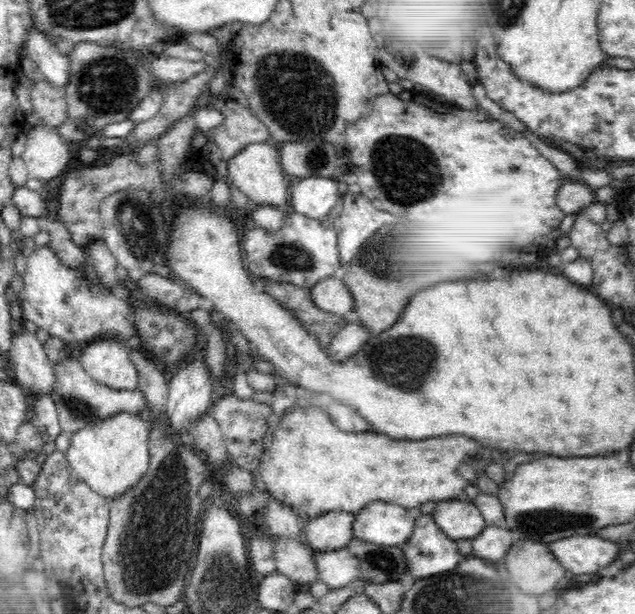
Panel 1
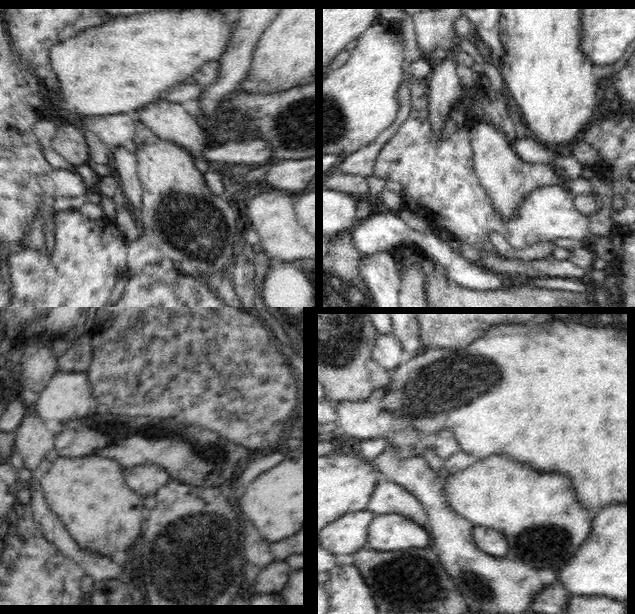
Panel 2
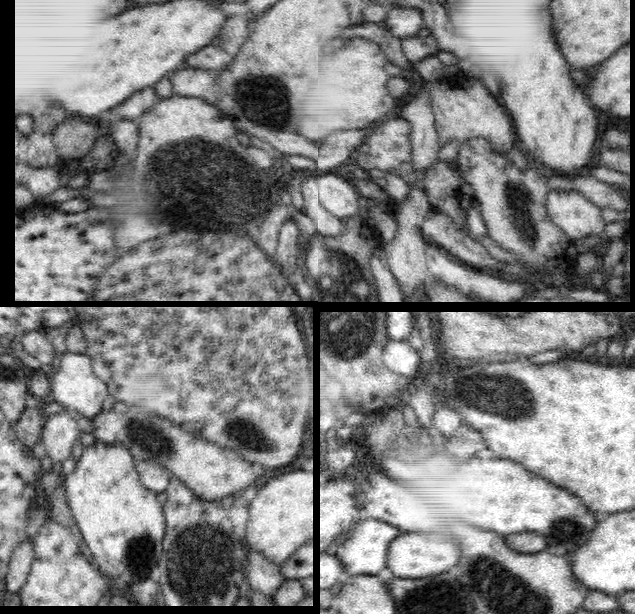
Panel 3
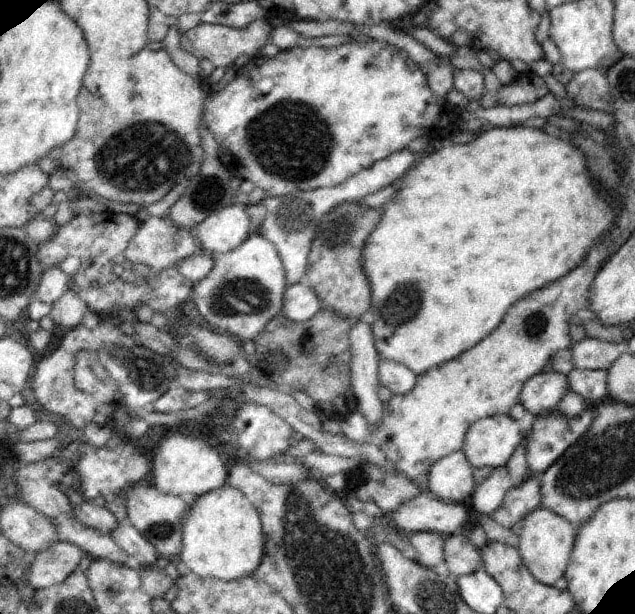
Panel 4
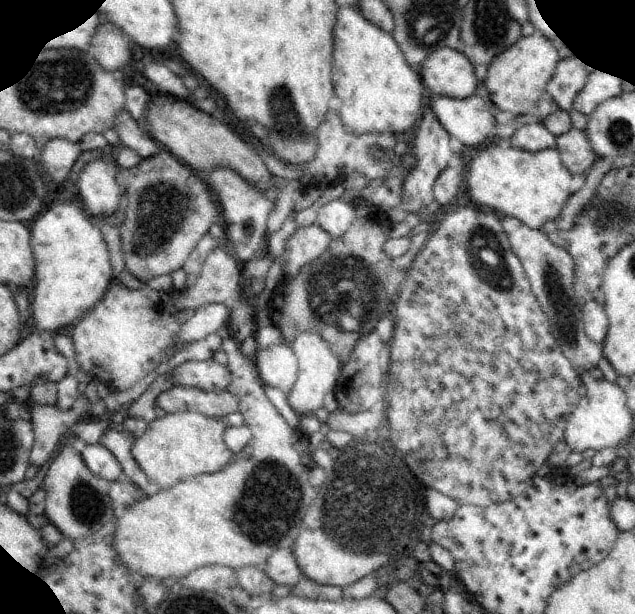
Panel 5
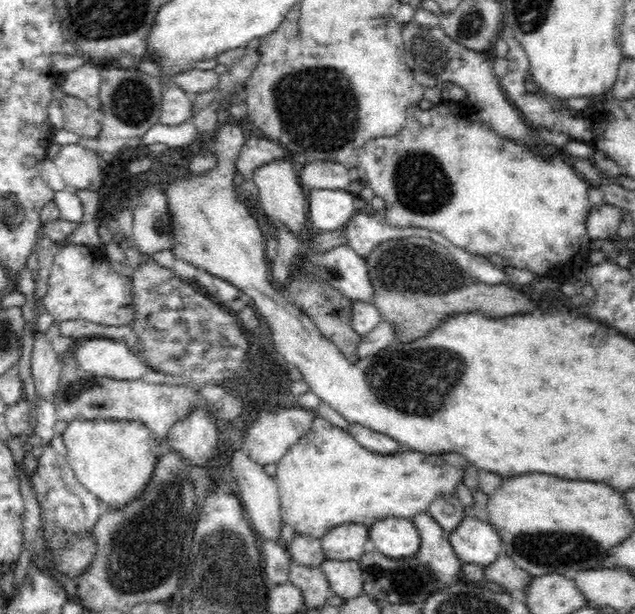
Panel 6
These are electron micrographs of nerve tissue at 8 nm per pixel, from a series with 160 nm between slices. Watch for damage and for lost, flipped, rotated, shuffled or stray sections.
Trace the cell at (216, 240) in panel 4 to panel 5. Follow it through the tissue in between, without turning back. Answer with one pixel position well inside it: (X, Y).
(277, 365)

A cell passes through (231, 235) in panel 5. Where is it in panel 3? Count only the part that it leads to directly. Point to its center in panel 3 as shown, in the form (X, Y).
(441, 266)

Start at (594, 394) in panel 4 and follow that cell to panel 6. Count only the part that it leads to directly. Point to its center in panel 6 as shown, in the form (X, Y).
(503, 569)

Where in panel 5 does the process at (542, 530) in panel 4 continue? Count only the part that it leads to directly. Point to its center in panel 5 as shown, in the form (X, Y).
(517, 78)

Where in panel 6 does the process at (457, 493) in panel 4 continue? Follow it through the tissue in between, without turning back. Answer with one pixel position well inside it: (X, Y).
(346, 543)

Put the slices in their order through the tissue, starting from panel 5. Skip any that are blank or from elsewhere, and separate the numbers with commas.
5, 3, 2, 6, 1, 4

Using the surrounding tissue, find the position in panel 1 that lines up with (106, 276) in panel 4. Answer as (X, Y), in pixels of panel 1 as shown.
(185, 144)

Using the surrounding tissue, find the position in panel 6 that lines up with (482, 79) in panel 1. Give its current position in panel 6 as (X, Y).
(507, 72)

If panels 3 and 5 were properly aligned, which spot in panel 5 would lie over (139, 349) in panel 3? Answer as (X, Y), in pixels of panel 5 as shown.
(520, 412)

